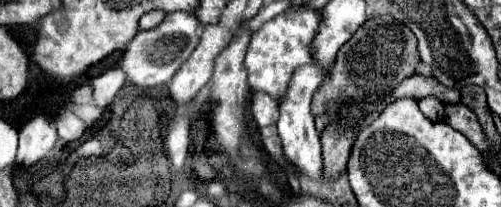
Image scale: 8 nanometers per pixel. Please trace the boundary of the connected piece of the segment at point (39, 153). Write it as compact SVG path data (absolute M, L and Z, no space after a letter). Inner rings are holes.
M34 116L30 118L24 128L20 130L20 146L16 162L22 168L34 166L38 160L42 160L56 140L56 126L52 118L46 116Z

